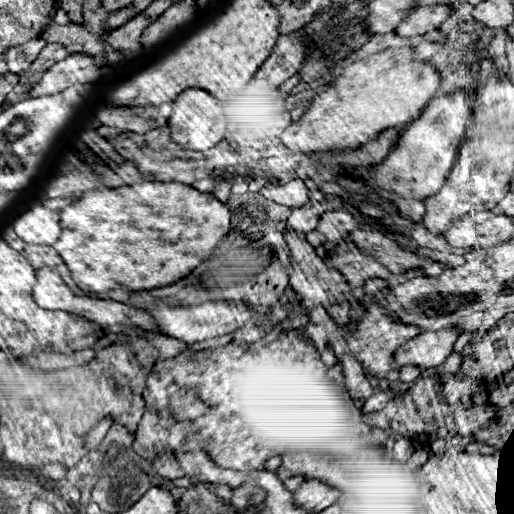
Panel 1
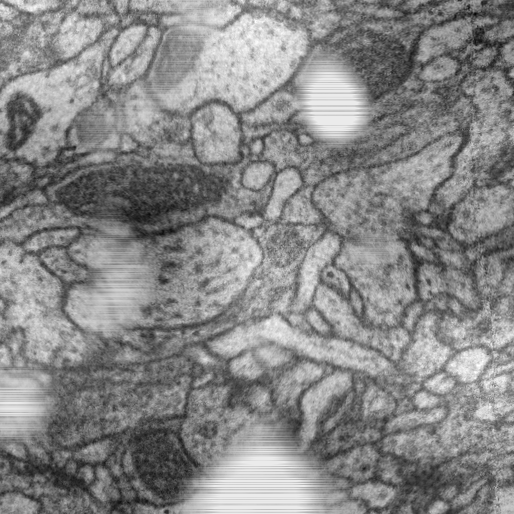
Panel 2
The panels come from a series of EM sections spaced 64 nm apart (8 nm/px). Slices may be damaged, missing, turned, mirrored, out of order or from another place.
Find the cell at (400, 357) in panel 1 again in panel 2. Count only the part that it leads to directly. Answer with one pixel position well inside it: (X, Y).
(468, 366)

